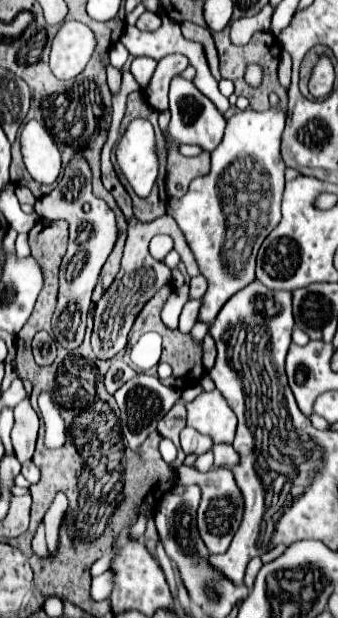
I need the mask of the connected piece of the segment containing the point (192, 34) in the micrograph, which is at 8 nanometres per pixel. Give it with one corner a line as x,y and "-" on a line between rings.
181,23
182,35
184,39
190,39
190,41
196,41
204,47
204,53
206,53
206,59
208,59
208,67
210,67
210,73
220,79
220,73
218,73
218,53
216,53
216,47
214,47
214,41
212,41
212,35
206,27
200,27
196,23

